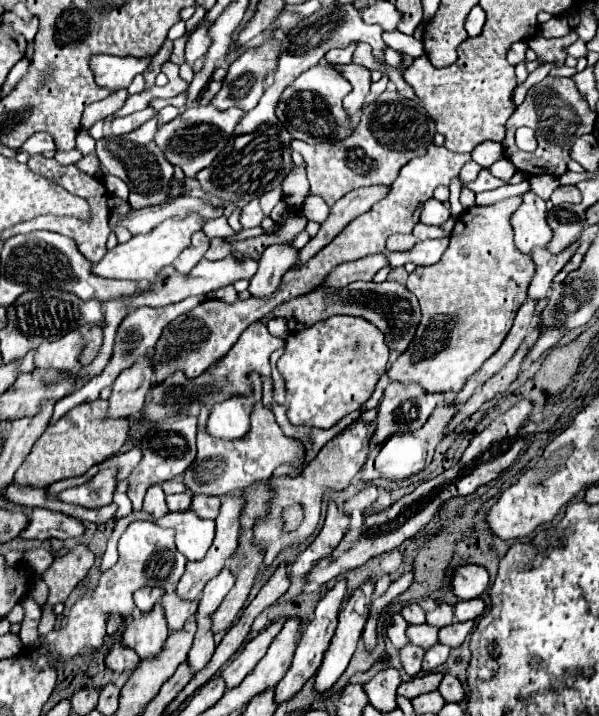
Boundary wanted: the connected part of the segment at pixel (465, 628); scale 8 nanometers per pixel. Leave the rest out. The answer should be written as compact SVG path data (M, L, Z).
M474 622L450 624L450 626L446 626L446 628L440 630L440 634L438 634L440 636L440 642L446 644L446 646L450 646L450 648L458 648L464 642L464 638L470 634L472 626L474 626Z

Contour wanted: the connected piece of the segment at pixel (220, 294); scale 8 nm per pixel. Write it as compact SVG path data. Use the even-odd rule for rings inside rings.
M226 286L226 288L220 288L216 292L210 292L206 298L218 298L218 300L224 300L224 302L234 302L238 298L234 286Z

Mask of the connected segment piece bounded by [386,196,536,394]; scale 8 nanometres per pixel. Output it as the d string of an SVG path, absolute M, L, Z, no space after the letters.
M522 196L504 198L492 206L472 206L456 218L456 226L450 236L450 244L440 262L432 266L418 266L408 276L408 290L418 298L422 320L416 328L416 336L410 346L388 368L390 382L418 384L426 394L460 392L468 376L472 376L502 344L512 328L518 308L526 302L526 290L534 276L534 262L530 256L522 256L514 248L514 228L510 224L512 214L522 204Z

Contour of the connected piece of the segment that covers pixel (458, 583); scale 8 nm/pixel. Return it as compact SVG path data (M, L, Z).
M476 564L460 566L460 568L454 570L452 586L454 586L454 594L462 600L478 598L482 592L488 590L490 574L488 574L486 568L476 566Z

